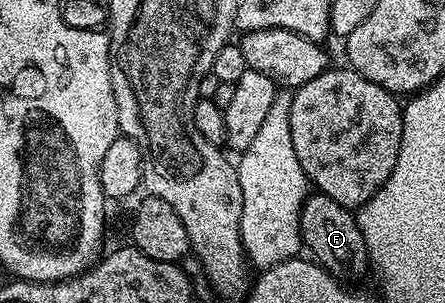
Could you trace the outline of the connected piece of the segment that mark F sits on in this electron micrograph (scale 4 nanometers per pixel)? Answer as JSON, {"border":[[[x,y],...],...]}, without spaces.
{"border":[[[313,192],[308,195],[301,209],[301,241],[304,249],[334,276],[361,274],[367,267],[367,255],[363,232],[359,228],[354,211],[341,207],[331,197]]]}

